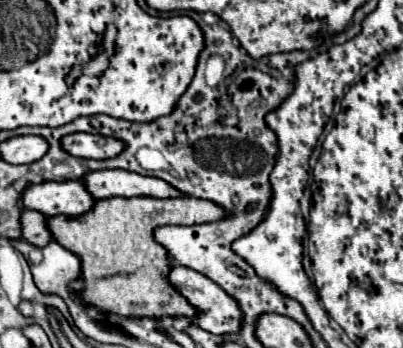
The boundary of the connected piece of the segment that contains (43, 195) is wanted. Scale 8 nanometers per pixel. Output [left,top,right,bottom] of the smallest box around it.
[22,181,96,217]

